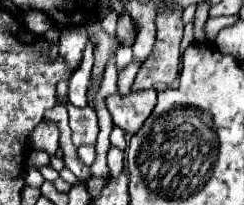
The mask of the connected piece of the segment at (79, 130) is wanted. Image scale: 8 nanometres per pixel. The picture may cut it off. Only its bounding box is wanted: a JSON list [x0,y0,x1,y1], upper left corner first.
[66,104,98,146]

